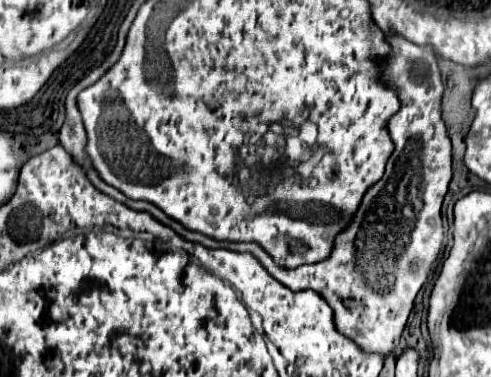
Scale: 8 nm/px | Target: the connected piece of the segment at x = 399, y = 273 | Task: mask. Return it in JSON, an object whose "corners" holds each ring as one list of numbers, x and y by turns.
{"corners":[[387,34,385,42,391,46,391,58,383,60,383,82,387,82,387,86,395,86,395,92,399,94,399,102,401,102,401,108,397,110,397,114,393,114,391,122,387,122,387,130,391,134,395,150,391,158,387,160,383,178,375,182,375,186,371,186,371,190,367,190,367,194,363,196,359,204,359,212,355,212,355,218,351,218,351,226,343,230,339,238,335,238,335,250,331,250,331,258,325,258,323,262,315,262,315,264,303,264,303,266,297,266,295,270,287,270,283,266,277,266,273,258,255,242,249,242,249,244,225,242,225,248,229,250,251,252,267,268,267,272,289,290,293,292,315,290,319,296,327,300,327,304,333,306,335,328,343,336,359,344,359,348,365,350,367,354,375,352,375,354,381,354,383,358,393,352,395,342,401,338,413,308,413,300,417,292,421,290,421,286,425,284,429,272,433,270,437,254,443,246,441,204,453,174,451,140,449,140,445,122,441,118,443,80,439,74,435,52,431,50,431,46,415,46,413,42,399,38,399,34]]}

